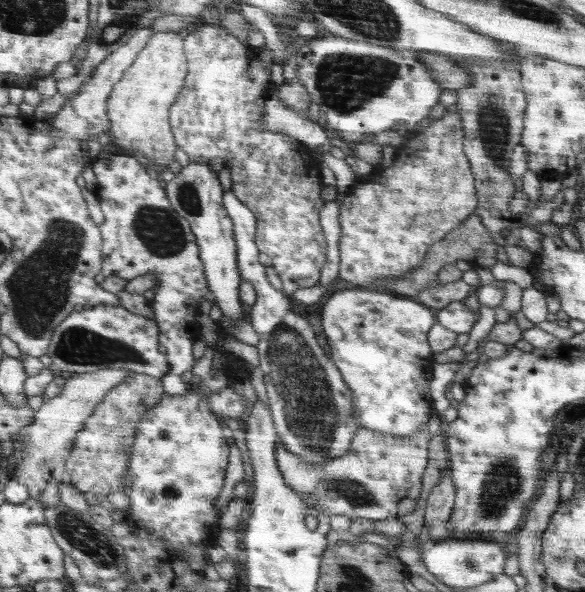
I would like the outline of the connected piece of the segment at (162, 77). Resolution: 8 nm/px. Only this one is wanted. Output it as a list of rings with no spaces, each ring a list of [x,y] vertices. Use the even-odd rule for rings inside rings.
[[[176,32],[154,35],[152,43],[140,52],[139,59],[127,72],[128,75],[124,75],[108,103],[115,143],[128,149],[133,156],[135,151],[142,151],[146,160],[154,162],[159,169],[176,162],[176,139],[170,123],[170,109],[174,107],[186,77],[186,57],[182,47],[176,47],[176,41],[178,45],[180,41],[184,43]]]

